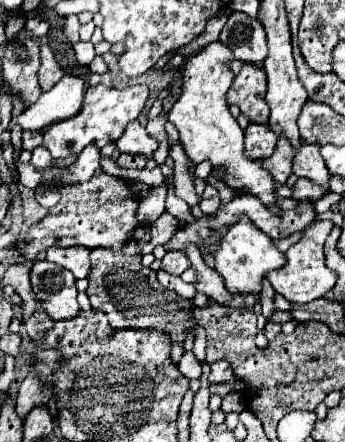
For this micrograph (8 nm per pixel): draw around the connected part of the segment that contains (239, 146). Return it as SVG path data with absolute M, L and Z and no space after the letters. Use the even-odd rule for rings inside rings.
M212 42L200 54L190 58L184 68L184 86L182 86L180 100L168 112L168 120L178 128L180 142L182 142L190 162L200 164L200 162L208 160L214 170L224 168L222 182L228 188L258 196L260 202L268 210L272 210L274 214L280 214L280 208L276 206L278 194L276 194L274 178L262 166L262 160L254 160L254 158L246 156L244 130L240 128L240 124L228 110L226 92L234 80L234 74L228 66L230 58L232 58L230 48L222 46L222 42Z

